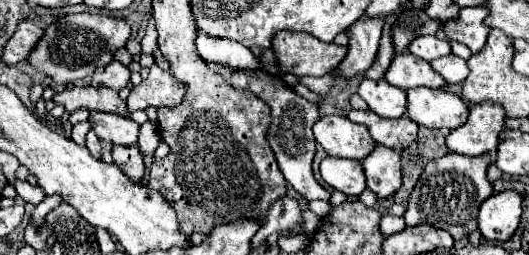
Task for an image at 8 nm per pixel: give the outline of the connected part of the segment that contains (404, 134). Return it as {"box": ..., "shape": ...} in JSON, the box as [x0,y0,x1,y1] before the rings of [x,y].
{"box":[348,111,418,151],"shape":[[[350,111],[348,119],[366,125],[376,143],[396,151],[408,147],[418,133],[418,125],[406,115],[400,119],[384,119],[372,111]]]}

